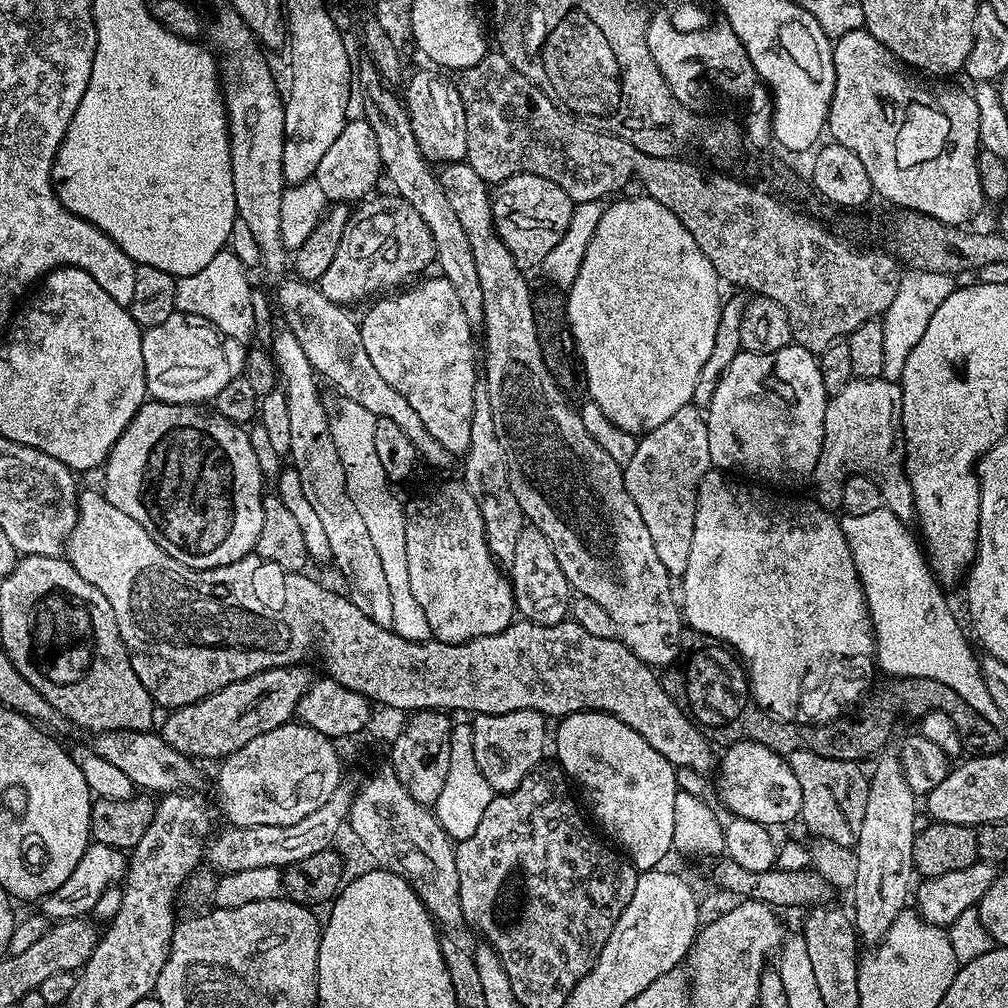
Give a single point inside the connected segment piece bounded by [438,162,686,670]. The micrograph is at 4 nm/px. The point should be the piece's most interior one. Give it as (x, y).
(566, 484)

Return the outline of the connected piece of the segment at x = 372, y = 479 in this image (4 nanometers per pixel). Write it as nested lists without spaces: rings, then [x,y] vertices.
[[[337,399],[336,409],[333,407],[330,412],[332,422],[332,437],[334,446],[338,446],[338,458],[342,458],[342,466],[346,474],[346,486],[350,494],[350,502],[358,509],[358,514],[362,514],[366,530],[370,534],[370,539],[374,541],[374,547],[378,558],[382,558],[382,571],[386,573],[386,582],[390,589],[392,608],[394,610],[394,622],[391,629],[397,632],[402,638],[410,642],[424,642],[433,639],[430,630],[430,622],[426,622],[426,614],[422,611],[422,606],[418,606],[418,598],[410,590],[410,566],[406,566],[406,518],[404,517],[404,504],[390,489],[390,481],[386,478],[386,470],[382,470],[382,462],[378,458],[378,450],[374,446],[374,426],[376,417],[370,414],[363,406],[358,406],[358,402]]]

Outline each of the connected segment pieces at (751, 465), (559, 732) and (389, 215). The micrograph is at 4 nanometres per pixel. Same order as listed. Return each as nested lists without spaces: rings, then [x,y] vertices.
[[[795,342],[773,352],[741,350],[734,362],[726,366],[706,409],[713,465],[720,470],[755,478],[768,486],[785,484],[788,487],[785,489],[792,490],[795,484],[807,485],[814,474],[814,466],[818,466],[818,454],[822,454],[822,434],[829,399],[822,384],[819,359],[810,350]]]
[[[575,712],[563,717],[557,724],[560,725],[556,728],[555,759],[569,781],[584,791],[584,796],[592,807],[591,819],[600,823],[599,831],[609,841],[617,840],[612,842],[618,845],[619,851],[636,867],[637,873],[659,869],[663,865],[660,863],[667,858],[668,851],[671,853],[674,848],[677,769],[669,760],[662,758],[662,754],[658,754],[658,750],[654,750],[654,746],[650,746],[650,742],[646,742],[638,730],[630,730],[626,722],[614,718],[611,712]]]
[[[397,194],[375,196],[365,199],[357,212],[355,209],[342,234],[342,242],[338,242],[334,262],[330,262],[318,282],[322,294],[335,304],[348,306],[351,300],[400,284],[436,260],[434,238],[417,210]]]

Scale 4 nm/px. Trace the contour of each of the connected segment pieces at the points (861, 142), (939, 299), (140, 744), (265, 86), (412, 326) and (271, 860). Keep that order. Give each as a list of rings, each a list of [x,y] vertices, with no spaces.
[[[865,27],[835,37],[832,53],[836,81],[828,111],[827,135],[835,143],[846,146],[846,150],[854,150],[854,154],[858,154],[862,166],[866,166],[866,174],[870,174],[872,191],[877,197],[897,204],[897,209],[938,218],[938,222],[943,224],[967,225],[967,220],[974,219],[986,205],[976,161],[981,147],[975,95],[913,74]]]
[[[917,268],[905,271],[898,282],[898,294],[894,294],[894,302],[884,312],[882,317],[884,326],[884,365],[882,365],[882,377],[885,380],[899,381],[902,369],[906,366],[906,358],[910,358],[910,350],[918,346],[922,334],[930,318],[934,318],[934,310],[950,298],[950,294],[958,286],[953,277],[946,274],[934,274],[930,270],[918,270]]]
[[[114,730],[113,732],[95,733],[90,747],[106,762],[111,762],[130,782],[148,794],[167,794],[177,790],[184,790],[196,776],[196,768],[189,757],[174,750],[155,731],[131,732],[130,730]]]
[[[225,6],[225,8],[213,18],[212,25],[210,25],[209,28],[207,25],[206,36],[207,32],[209,38],[212,39],[213,45],[211,44],[211,47],[222,57],[222,91],[224,94],[224,108],[228,111],[230,166],[232,167],[232,173],[234,174],[234,202],[236,203],[238,220],[241,225],[245,224],[245,226],[248,227],[248,232],[252,235],[252,240],[256,243],[257,250],[260,251],[260,260],[264,263],[265,270],[273,272],[273,274],[276,275],[276,278],[280,278],[285,275],[286,269],[290,264],[289,249],[285,248],[284,243],[282,242],[282,198],[284,197],[284,189],[286,187],[284,183],[284,175],[282,174],[282,146],[284,145],[284,100],[282,99],[282,92],[281,89],[280,92],[276,89],[276,80],[272,77],[272,68],[266,61],[264,61],[263,54],[265,55],[265,53],[258,47],[256,37],[252,35],[251,30],[246,26],[246,22],[242,22],[242,18],[237,12],[235,12],[235,10],[231,7]]]
[[[443,278],[428,280],[393,300],[380,300],[359,321],[362,334],[362,346],[370,354],[370,362],[378,369],[378,374],[414,406],[418,418],[430,434],[446,451],[464,454],[470,446],[471,414],[474,413],[474,392],[478,383],[478,352],[472,349],[474,329],[466,320],[466,315],[459,305],[454,287]]]
[[[341,786],[299,822],[290,822],[290,826],[250,826],[238,828],[225,827],[225,832],[217,831],[206,845],[206,864],[217,873],[237,872],[238,870],[254,870],[254,866],[270,866],[285,869],[289,864],[301,864],[314,854],[329,851],[333,847],[332,839],[348,823],[350,806],[352,805],[353,789]]]

